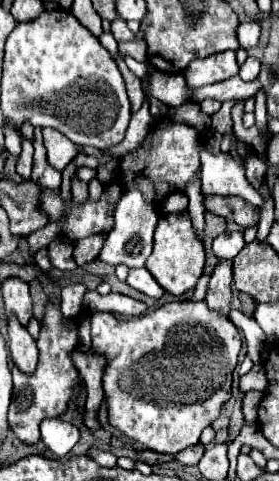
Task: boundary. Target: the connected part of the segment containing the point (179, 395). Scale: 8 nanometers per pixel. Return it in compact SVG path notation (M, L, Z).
M172 301L128 321L120 321L112 313L94 313L90 351L106 357L102 389L108 407L108 423L156 453L176 455L196 445L202 429L218 419L222 405L230 399L232 371L240 347L242 337L234 323L228 317L210 313L204 301Z

